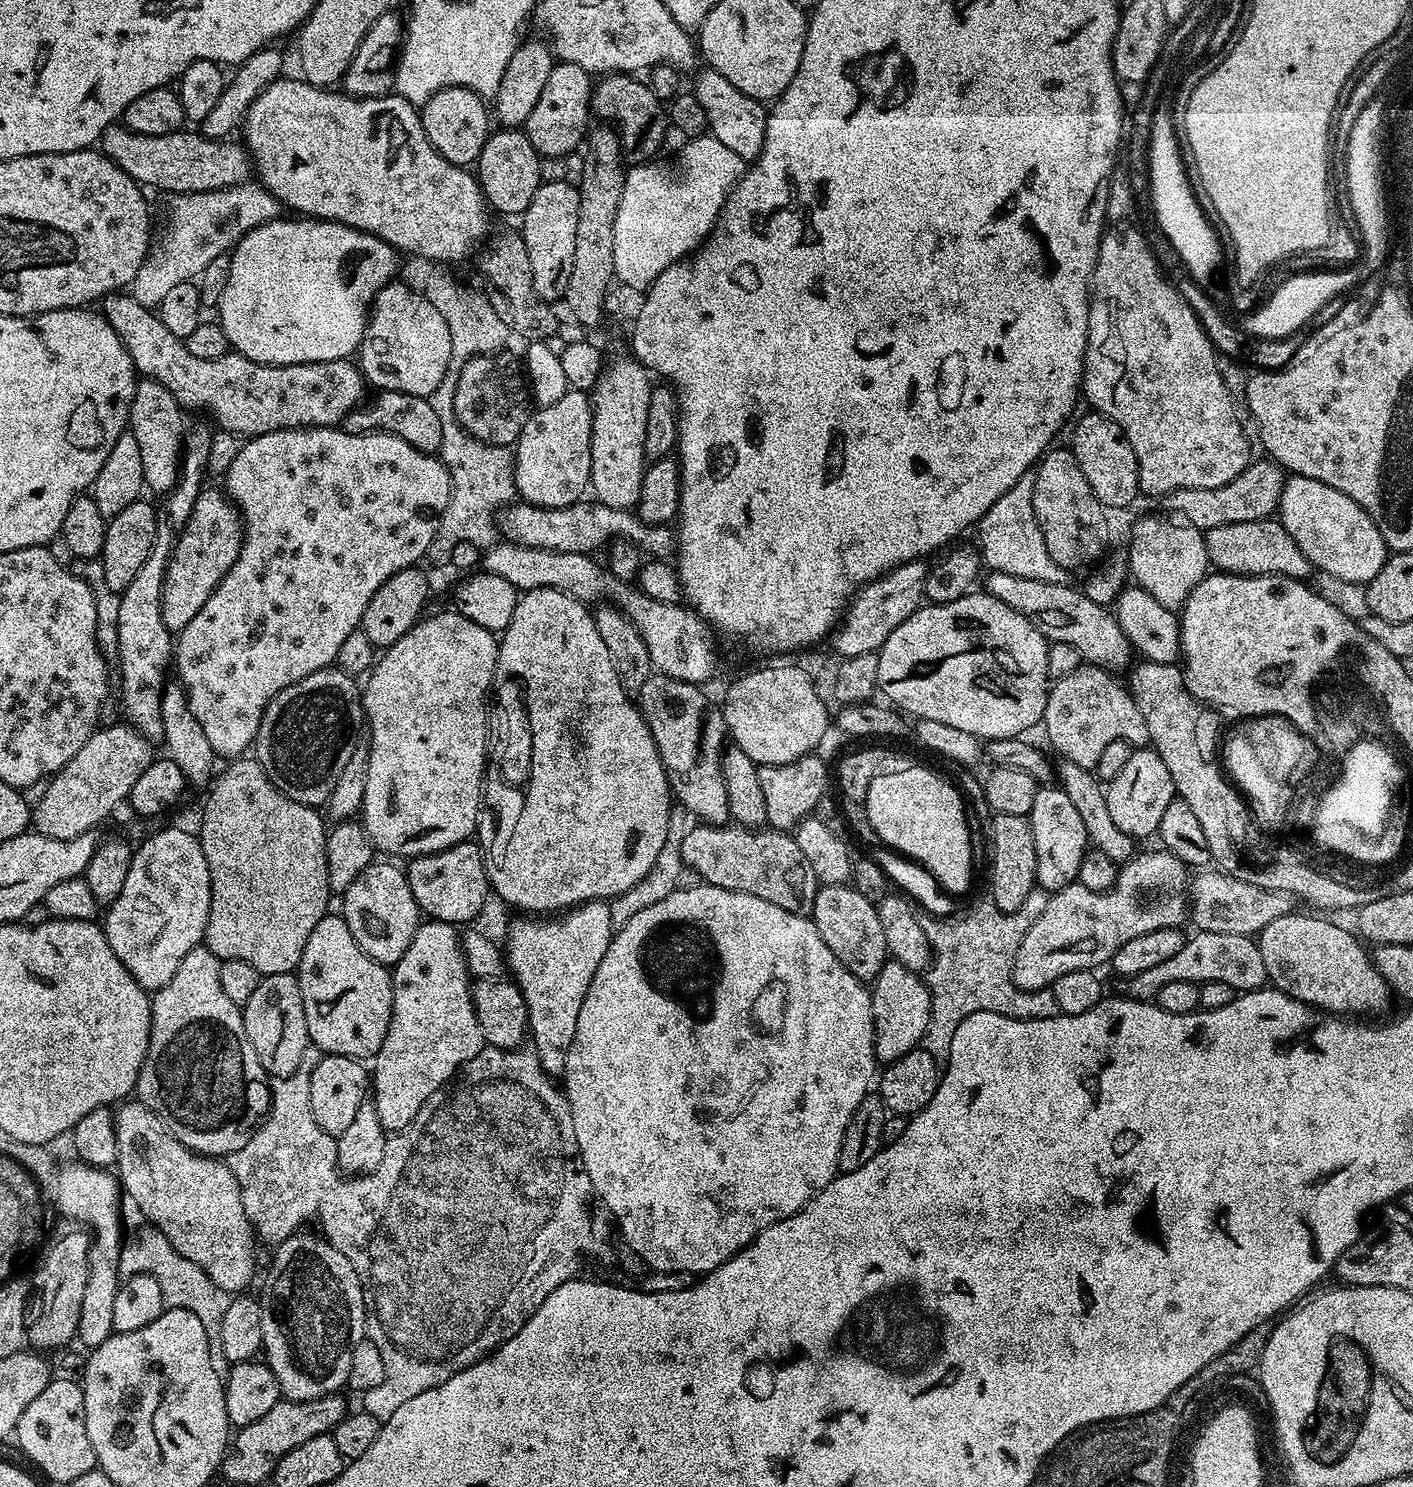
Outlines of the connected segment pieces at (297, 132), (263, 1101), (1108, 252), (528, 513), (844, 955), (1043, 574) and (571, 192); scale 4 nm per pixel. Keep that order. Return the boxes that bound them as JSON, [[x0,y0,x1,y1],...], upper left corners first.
[[242,78,490,262],[135,946,272,1158],[1082,228,1250,498],[498,498,678,558],[811,884,890,982],[978,474,1070,584],[522,180,580,302]]

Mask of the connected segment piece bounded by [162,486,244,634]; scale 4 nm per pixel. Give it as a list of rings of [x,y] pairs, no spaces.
[[[201,488],[190,518],[177,535],[168,563],[162,590],[162,622],[166,622],[168,631],[173,634],[179,634],[190,618],[194,618],[202,606],[206,606],[206,598],[210,598],[220,579],[228,573],[230,566],[234,566],[244,545],[244,522],[240,510],[217,488]]]

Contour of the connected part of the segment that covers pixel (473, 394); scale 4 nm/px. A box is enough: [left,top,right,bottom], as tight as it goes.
[454,350,532,447]

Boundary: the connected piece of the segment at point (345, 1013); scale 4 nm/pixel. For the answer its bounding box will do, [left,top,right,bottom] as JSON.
[298,914,392,1057]

